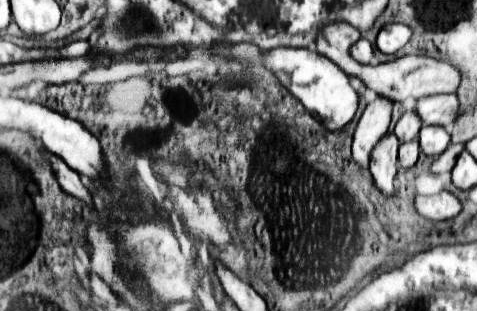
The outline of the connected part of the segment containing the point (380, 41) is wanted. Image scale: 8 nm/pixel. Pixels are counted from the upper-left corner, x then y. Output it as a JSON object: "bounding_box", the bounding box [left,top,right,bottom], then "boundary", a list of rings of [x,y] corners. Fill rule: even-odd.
{"bounding_box":[376,24,412,54],"boundary":[[[386,24],[376,38],[376,48],[384,54],[394,54],[400,50],[412,36],[412,30],[404,24]]]}

